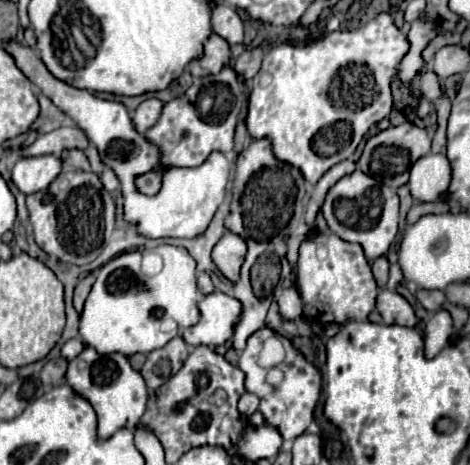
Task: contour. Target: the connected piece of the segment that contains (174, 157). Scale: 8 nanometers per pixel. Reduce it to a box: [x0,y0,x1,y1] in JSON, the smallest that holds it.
[146,67,244,167]

